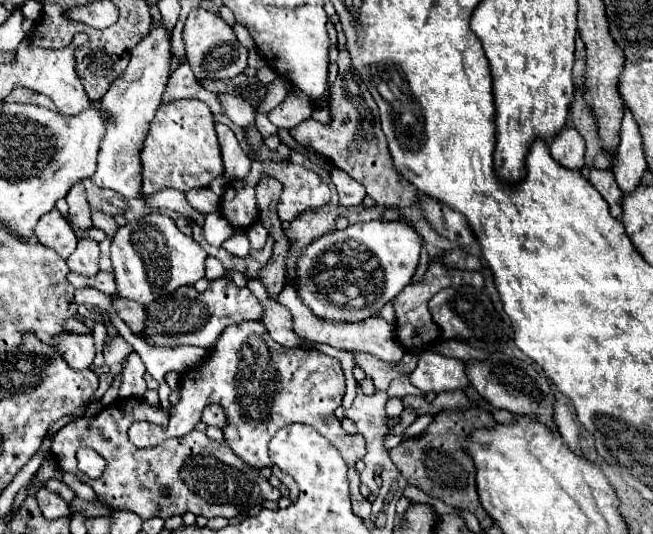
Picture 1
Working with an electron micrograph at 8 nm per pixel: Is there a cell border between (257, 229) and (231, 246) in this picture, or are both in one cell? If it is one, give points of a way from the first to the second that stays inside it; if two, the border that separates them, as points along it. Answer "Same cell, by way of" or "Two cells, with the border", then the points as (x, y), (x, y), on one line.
Two cells, with the border (246, 230), (250, 241), (250, 248)

